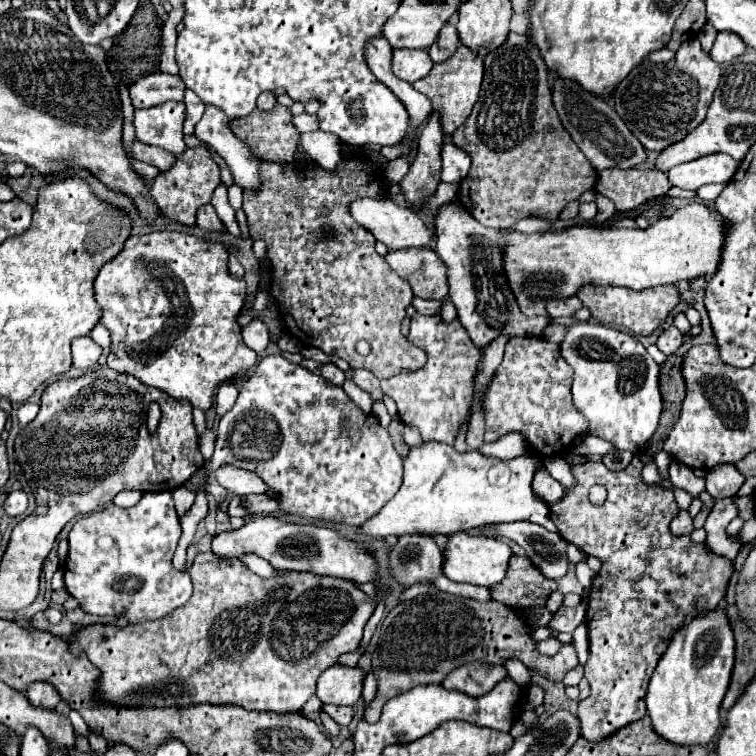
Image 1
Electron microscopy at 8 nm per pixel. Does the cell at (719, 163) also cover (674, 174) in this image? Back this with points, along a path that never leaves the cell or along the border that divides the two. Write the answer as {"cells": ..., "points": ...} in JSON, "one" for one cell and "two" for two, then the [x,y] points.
{"cells":"one","points":[[702,178]]}

